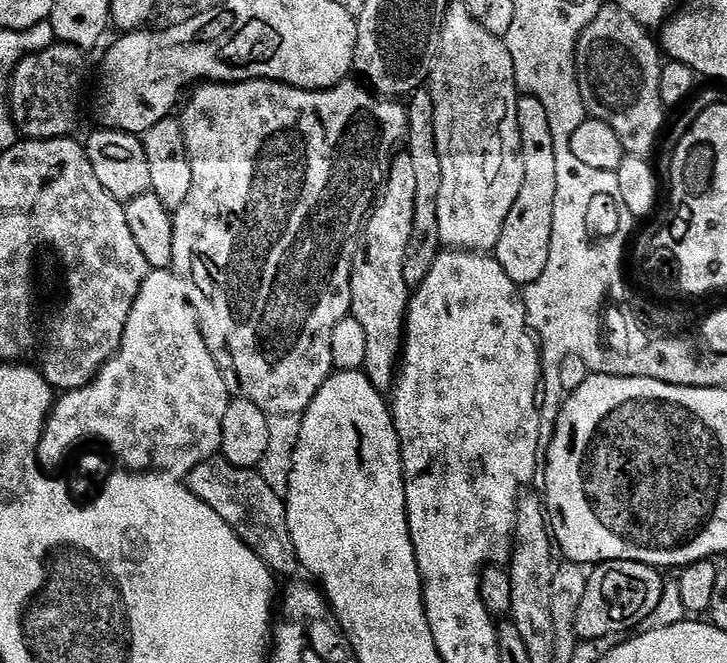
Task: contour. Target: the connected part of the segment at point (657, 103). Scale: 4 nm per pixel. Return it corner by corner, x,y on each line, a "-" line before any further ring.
608,2
600,9
600,13
594,18
594,22
590,22
590,26
586,26
586,30
581,32
579,41
576,45
576,77
580,83
580,93
582,94
582,102
586,109
587,115
593,120
601,120
610,126
610,130
614,130
614,134
618,134
618,138
622,142
625,153
629,156
651,157
652,147
656,144
656,139
660,136
660,127
664,124
664,115
666,109
662,101
660,101
660,69
662,67
662,48
655,39
650,37
649,29
644,28
638,22
634,22
634,18
630,18
630,14
626,14
626,10
622,10
614,2

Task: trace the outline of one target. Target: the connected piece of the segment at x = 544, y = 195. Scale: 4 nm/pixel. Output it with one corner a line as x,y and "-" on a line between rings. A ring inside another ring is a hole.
521,95
518,102
518,126
520,149
524,151
526,178
522,178
522,191
518,202
510,210
502,226
502,238
494,249
496,260
517,286
527,286
542,278
546,262
550,258
550,234
554,226
554,194
556,193
556,159
554,158
554,134
550,134
550,118
546,118
546,106
538,98

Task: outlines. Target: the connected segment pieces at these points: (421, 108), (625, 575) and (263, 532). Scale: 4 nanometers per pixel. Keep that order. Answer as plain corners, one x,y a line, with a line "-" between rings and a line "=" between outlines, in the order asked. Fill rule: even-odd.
429,89
413,92
409,97
408,134
406,137
406,155
413,159
413,171
417,179
417,193
414,198
414,230
412,231
411,252
404,263
404,281
409,289
415,290
437,259
442,245
438,234
438,195
442,190
442,164
437,148
437,132
434,130
434,102
=
606,560
595,565
588,577
586,594
582,594
582,606
578,606
577,637
581,641
593,640
606,638
606,634
624,634
639,629
641,622
654,611
654,606
658,606
664,582
661,569
633,560
=
213,458
194,466
194,470
188,472
186,483
190,491
202,498
202,502
206,502
206,506
210,506
210,510
214,510
214,514
218,514
218,518
222,518
222,522
226,522
226,526
230,526
277,577
298,572
285,501
262,482
259,471
239,468
223,458

